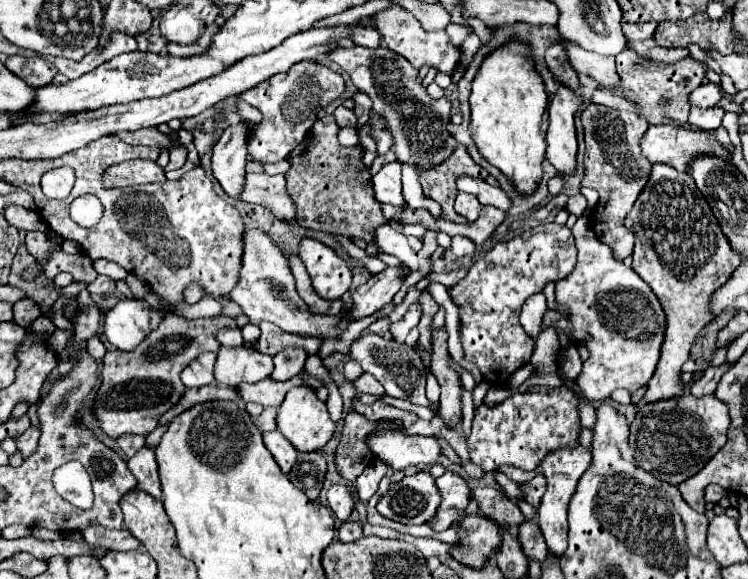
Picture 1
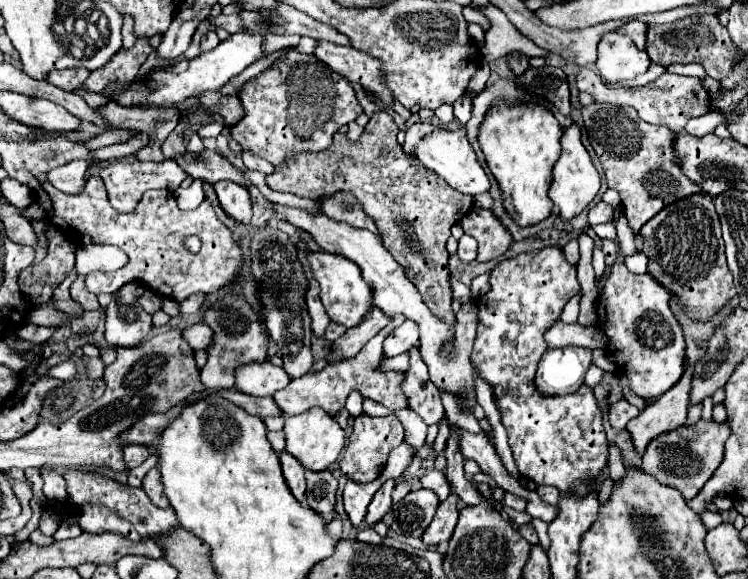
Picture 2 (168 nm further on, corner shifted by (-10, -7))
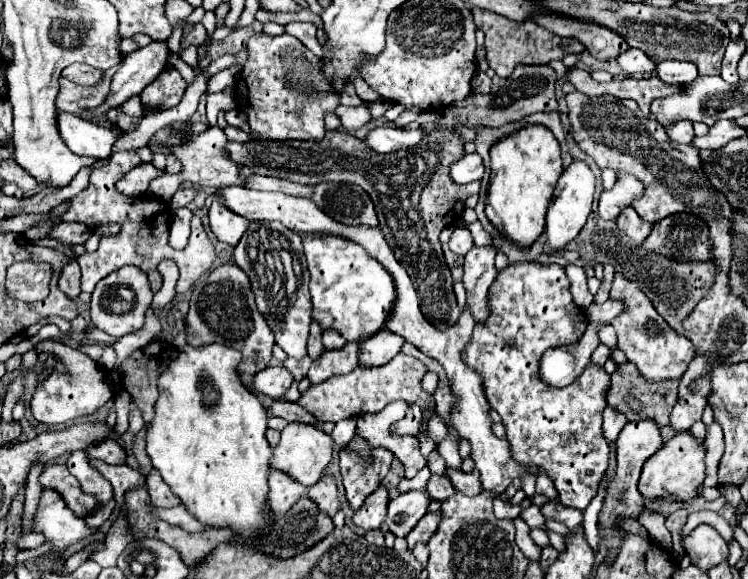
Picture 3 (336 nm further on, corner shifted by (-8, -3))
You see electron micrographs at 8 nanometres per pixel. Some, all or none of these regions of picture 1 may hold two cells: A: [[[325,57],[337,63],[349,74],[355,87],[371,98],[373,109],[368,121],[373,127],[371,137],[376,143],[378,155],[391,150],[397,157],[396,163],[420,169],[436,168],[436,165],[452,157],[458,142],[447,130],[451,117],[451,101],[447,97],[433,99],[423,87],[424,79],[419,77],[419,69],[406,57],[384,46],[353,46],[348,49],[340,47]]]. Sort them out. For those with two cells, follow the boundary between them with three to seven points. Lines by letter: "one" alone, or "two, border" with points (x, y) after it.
A: two, border (373, 109), (384, 122), (386, 130), (392, 136), (391, 149)

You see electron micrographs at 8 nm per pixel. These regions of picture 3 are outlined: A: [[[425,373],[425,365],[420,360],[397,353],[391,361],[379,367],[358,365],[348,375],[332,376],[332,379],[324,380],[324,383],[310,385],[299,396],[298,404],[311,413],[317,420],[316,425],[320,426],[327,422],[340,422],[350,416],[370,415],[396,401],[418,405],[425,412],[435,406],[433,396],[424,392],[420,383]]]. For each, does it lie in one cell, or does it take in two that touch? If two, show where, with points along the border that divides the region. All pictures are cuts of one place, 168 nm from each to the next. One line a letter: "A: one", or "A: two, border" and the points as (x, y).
A: one

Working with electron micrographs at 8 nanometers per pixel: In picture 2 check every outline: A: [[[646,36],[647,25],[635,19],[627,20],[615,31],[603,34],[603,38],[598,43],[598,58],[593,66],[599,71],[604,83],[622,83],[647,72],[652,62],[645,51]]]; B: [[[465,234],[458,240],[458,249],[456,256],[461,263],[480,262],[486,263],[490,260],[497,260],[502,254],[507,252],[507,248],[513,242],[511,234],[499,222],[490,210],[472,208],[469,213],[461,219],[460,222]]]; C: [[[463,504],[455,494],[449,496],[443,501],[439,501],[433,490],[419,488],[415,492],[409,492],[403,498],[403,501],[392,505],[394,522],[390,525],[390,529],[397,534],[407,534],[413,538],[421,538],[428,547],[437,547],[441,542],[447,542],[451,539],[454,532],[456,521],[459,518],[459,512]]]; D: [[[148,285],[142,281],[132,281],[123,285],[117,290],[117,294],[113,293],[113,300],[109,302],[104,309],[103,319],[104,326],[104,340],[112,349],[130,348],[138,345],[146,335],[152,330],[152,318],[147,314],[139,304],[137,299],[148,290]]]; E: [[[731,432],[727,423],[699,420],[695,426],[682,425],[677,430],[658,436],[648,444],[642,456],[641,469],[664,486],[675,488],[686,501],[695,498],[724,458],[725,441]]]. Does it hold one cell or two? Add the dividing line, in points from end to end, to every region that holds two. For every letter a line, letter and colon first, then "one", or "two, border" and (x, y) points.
A: two, border (615, 30), (625, 34), (639, 49), (644, 50)
B: two, border (465, 234), (470, 235), (477, 243), (476, 260)
C: two, border (440, 502), (432, 519), (420, 535), (421, 537)
D: one
E: one

